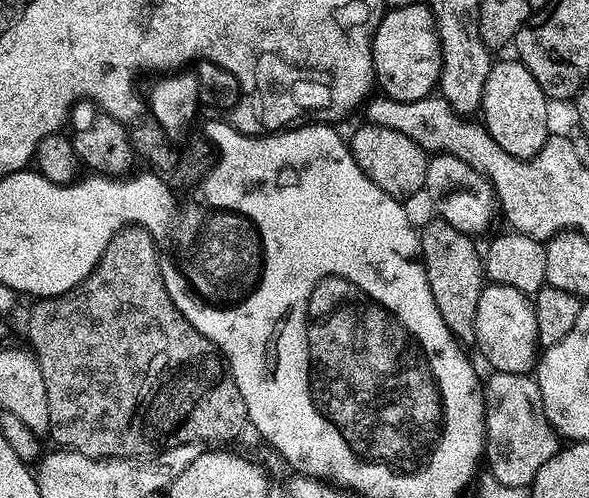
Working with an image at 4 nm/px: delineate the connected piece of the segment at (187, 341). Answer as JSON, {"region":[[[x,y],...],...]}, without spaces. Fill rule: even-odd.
{"region":[[[126,225],[120,231],[117,231],[115,237],[110,241],[110,245],[106,245],[106,249],[102,253],[102,257],[98,261],[98,265],[93,269],[87,277],[82,280],[74,289],[70,289],[66,293],[61,295],[50,295],[41,298],[32,307],[32,312],[28,315],[28,339],[30,344],[30,350],[35,355],[38,361],[38,369],[42,369],[42,381],[46,381],[46,405],[50,405],[50,425],[48,426],[48,435],[50,439],[53,439],[57,448],[65,451],[77,451],[82,453],[86,457],[91,459],[146,459],[154,455],[160,454],[161,451],[170,449],[174,445],[186,445],[187,443],[202,443],[205,445],[224,445],[227,439],[236,439],[243,433],[244,427],[249,426],[248,422],[248,410],[246,409],[246,401],[242,401],[242,393],[238,393],[238,385],[234,381],[231,371],[228,370],[227,362],[223,355],[221,355],[219,349],[213,345],[211,338],[206,334],[203,335],[203,330],[200,327],[190,325],[190,321],[186,316],[180,312],[178,305],[174,305],[174,301],[170,297],[170,293],[166,293],[166,287],[168,284],[164,280],[164,274],[160,268],[160,252],[156,249],[157,240],[152,237],[148,229],[145,229],[140,225]]]}

